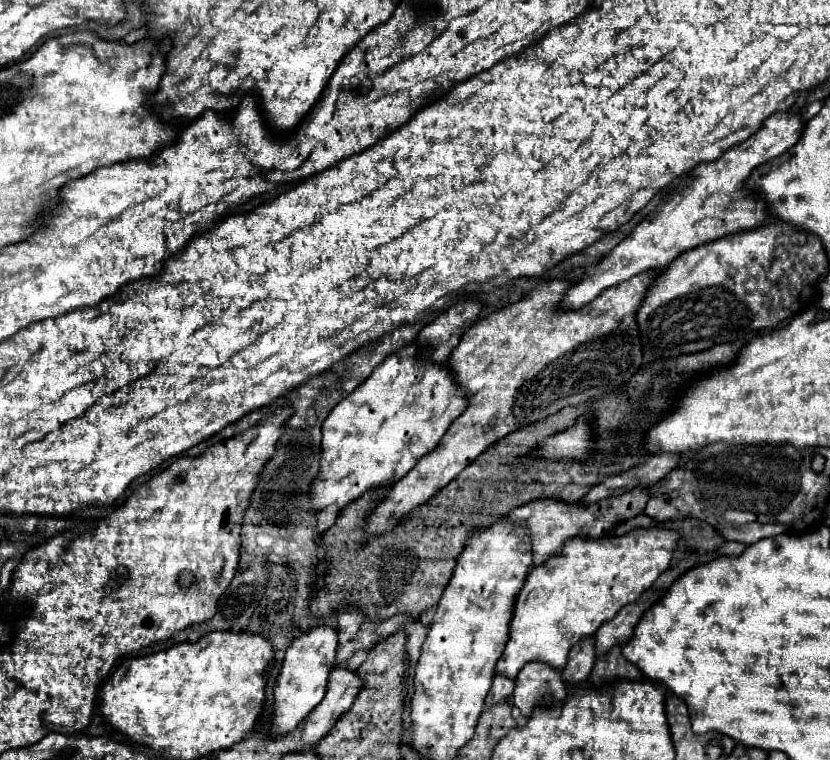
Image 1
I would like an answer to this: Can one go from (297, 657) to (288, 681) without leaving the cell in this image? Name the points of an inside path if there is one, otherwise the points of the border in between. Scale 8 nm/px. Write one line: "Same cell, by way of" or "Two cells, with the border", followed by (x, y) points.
Same cell, by way of (287, 674)

